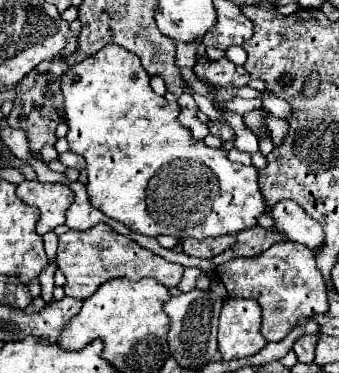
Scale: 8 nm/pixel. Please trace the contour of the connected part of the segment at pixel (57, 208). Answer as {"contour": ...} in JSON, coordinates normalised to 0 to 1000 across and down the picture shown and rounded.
{"contour":[[[65,485],[47,517],[71,544],[118,560],[118,592],[106,603],[112,630],[136,630],[171,603],[189,603],[195,566],[218,544],[212,507],[183,491]]]}

